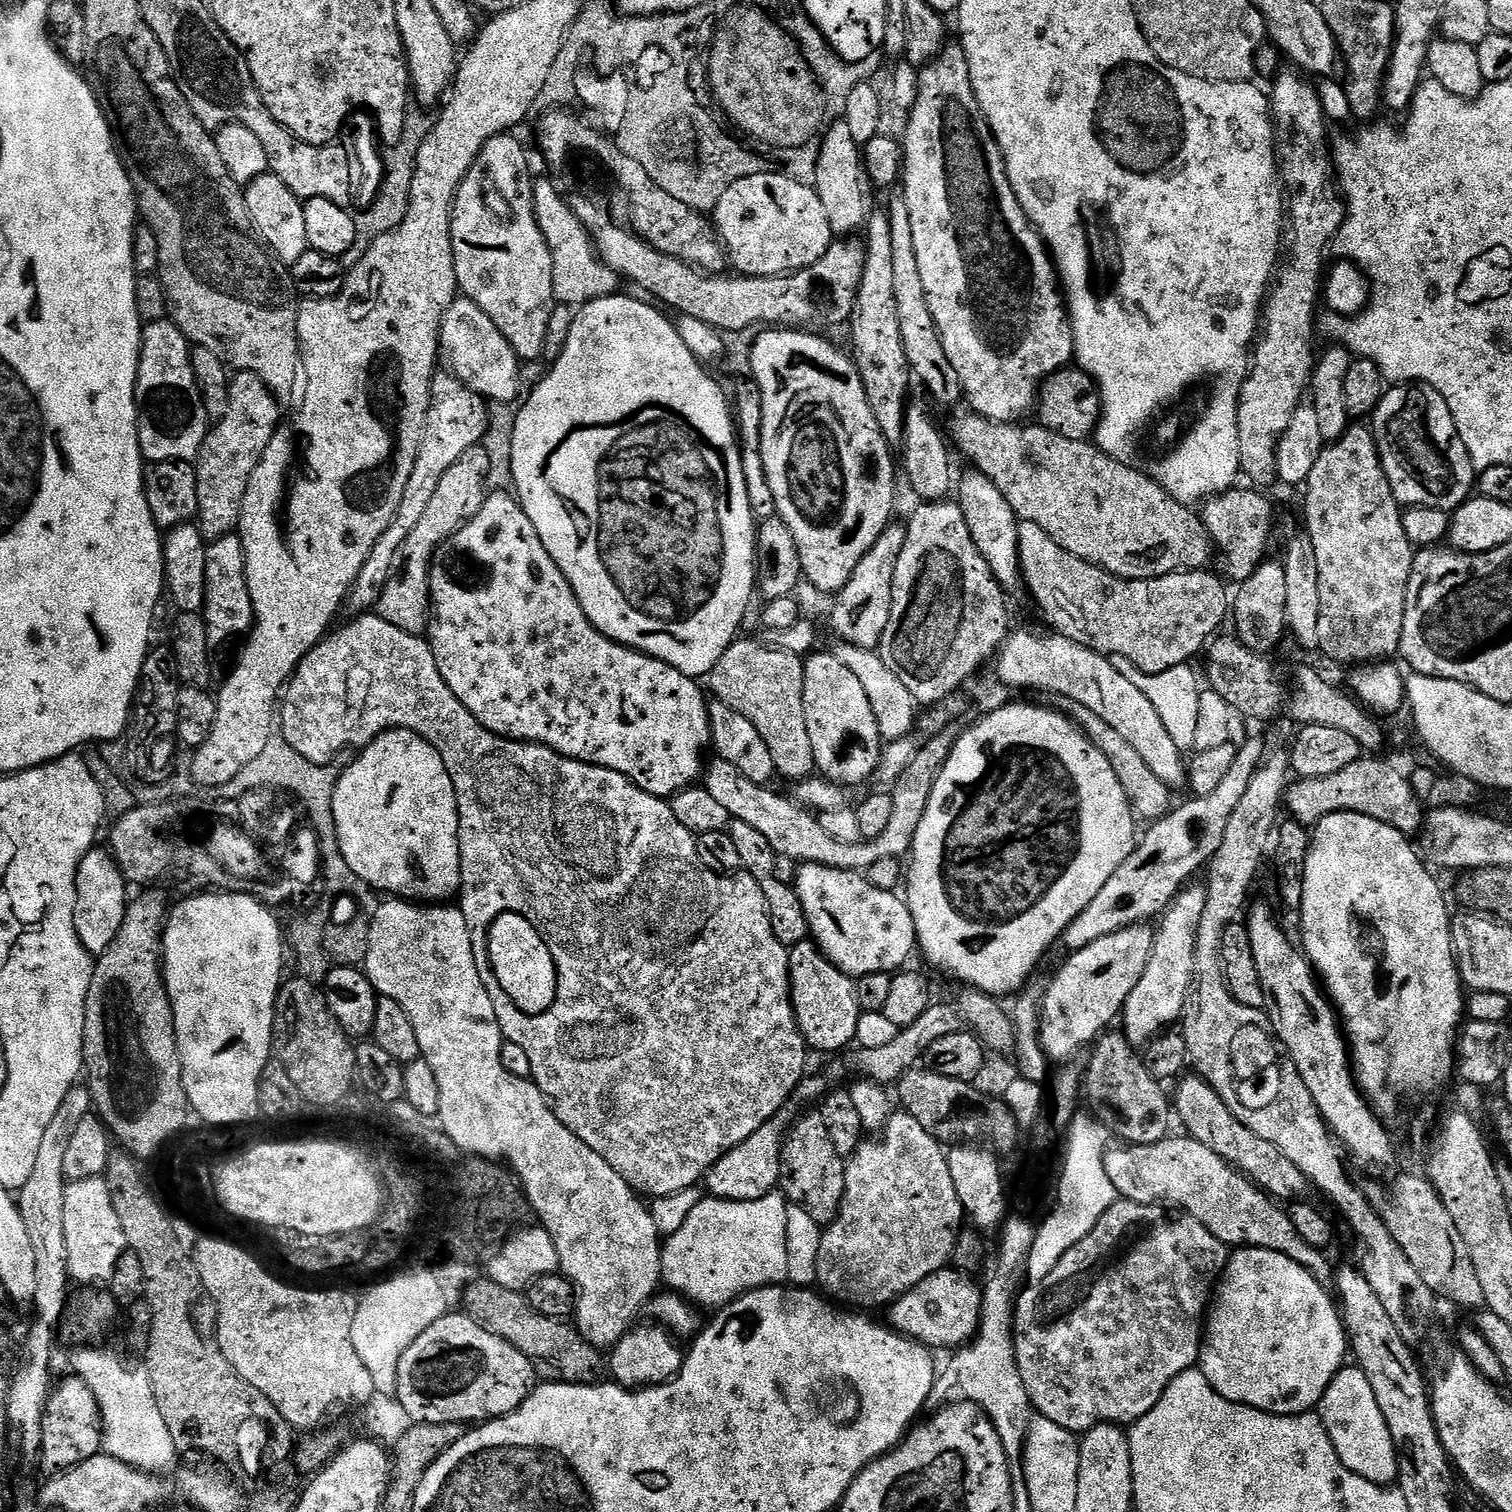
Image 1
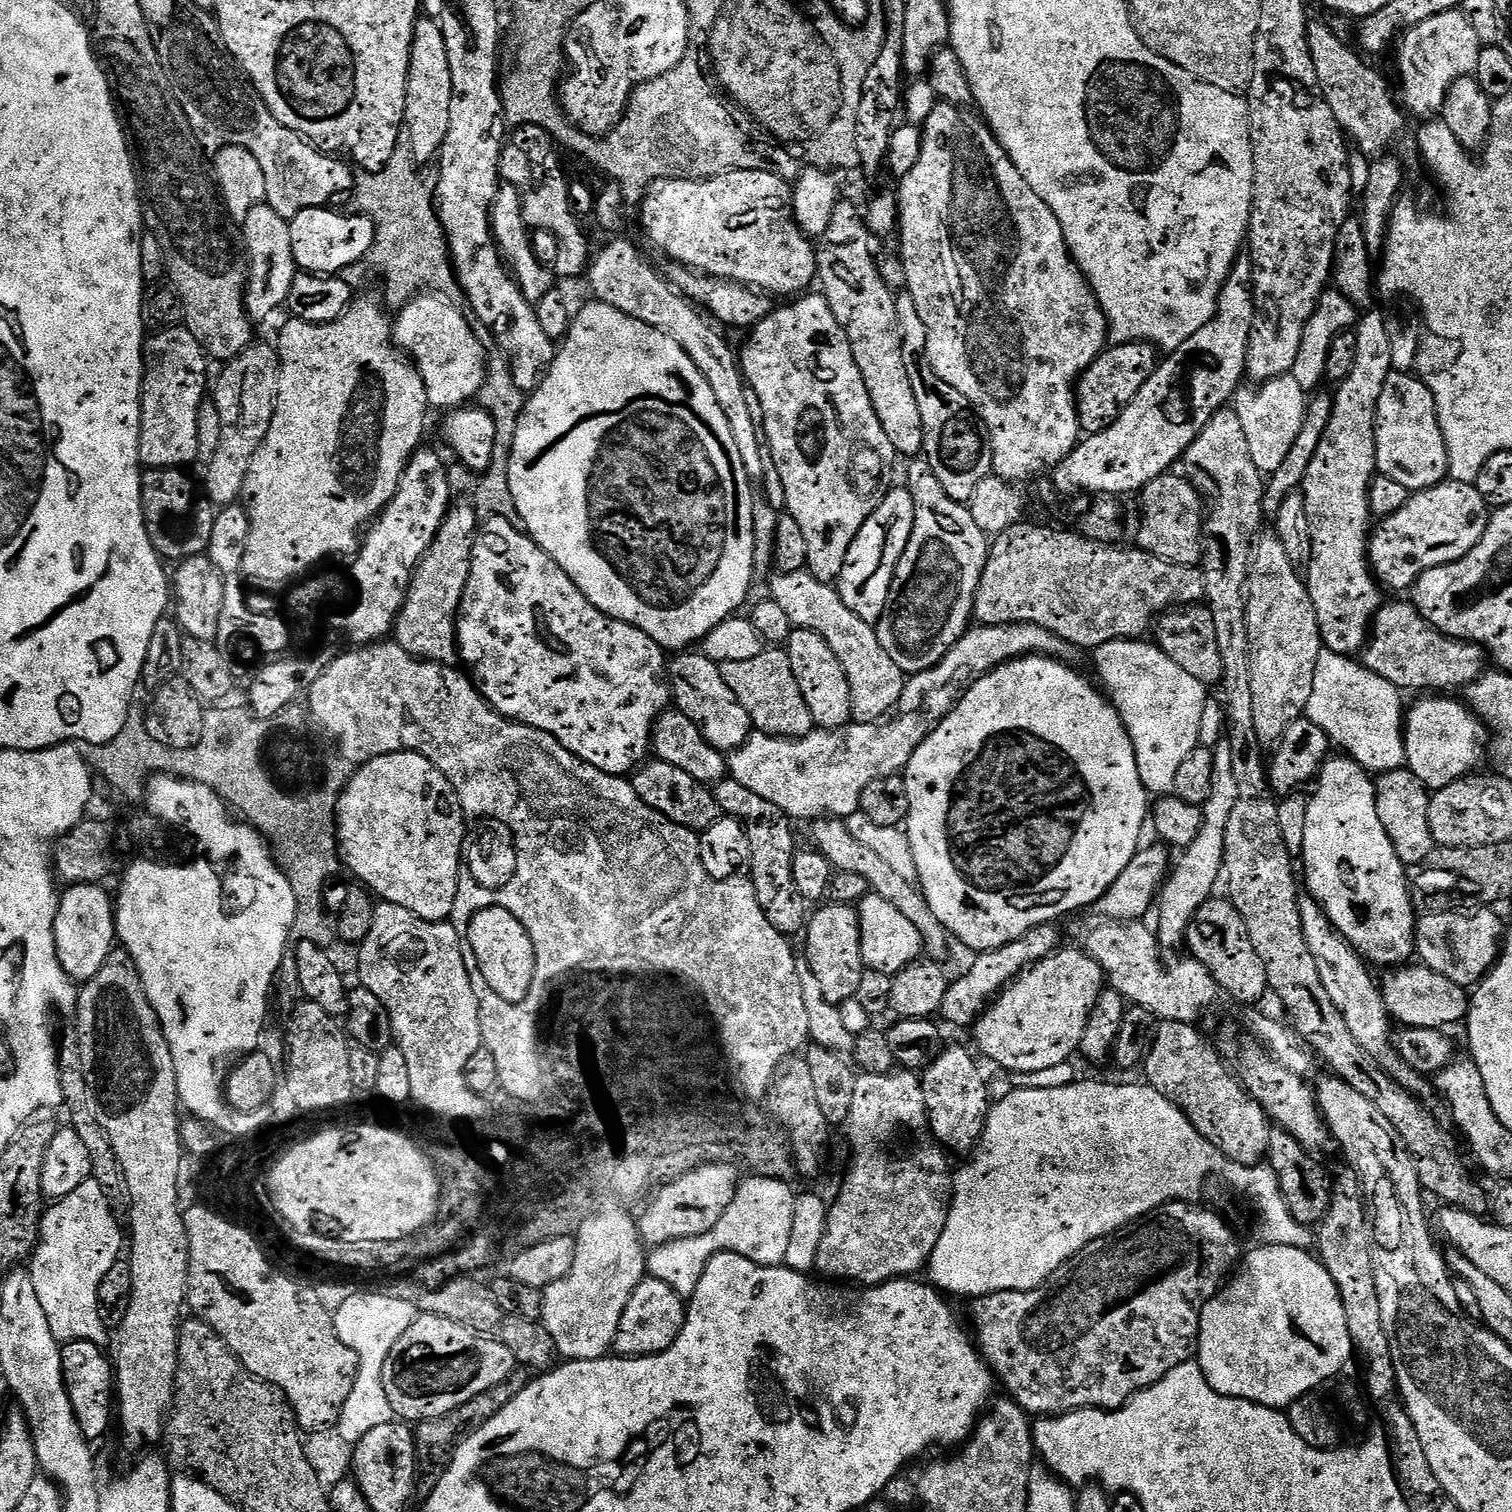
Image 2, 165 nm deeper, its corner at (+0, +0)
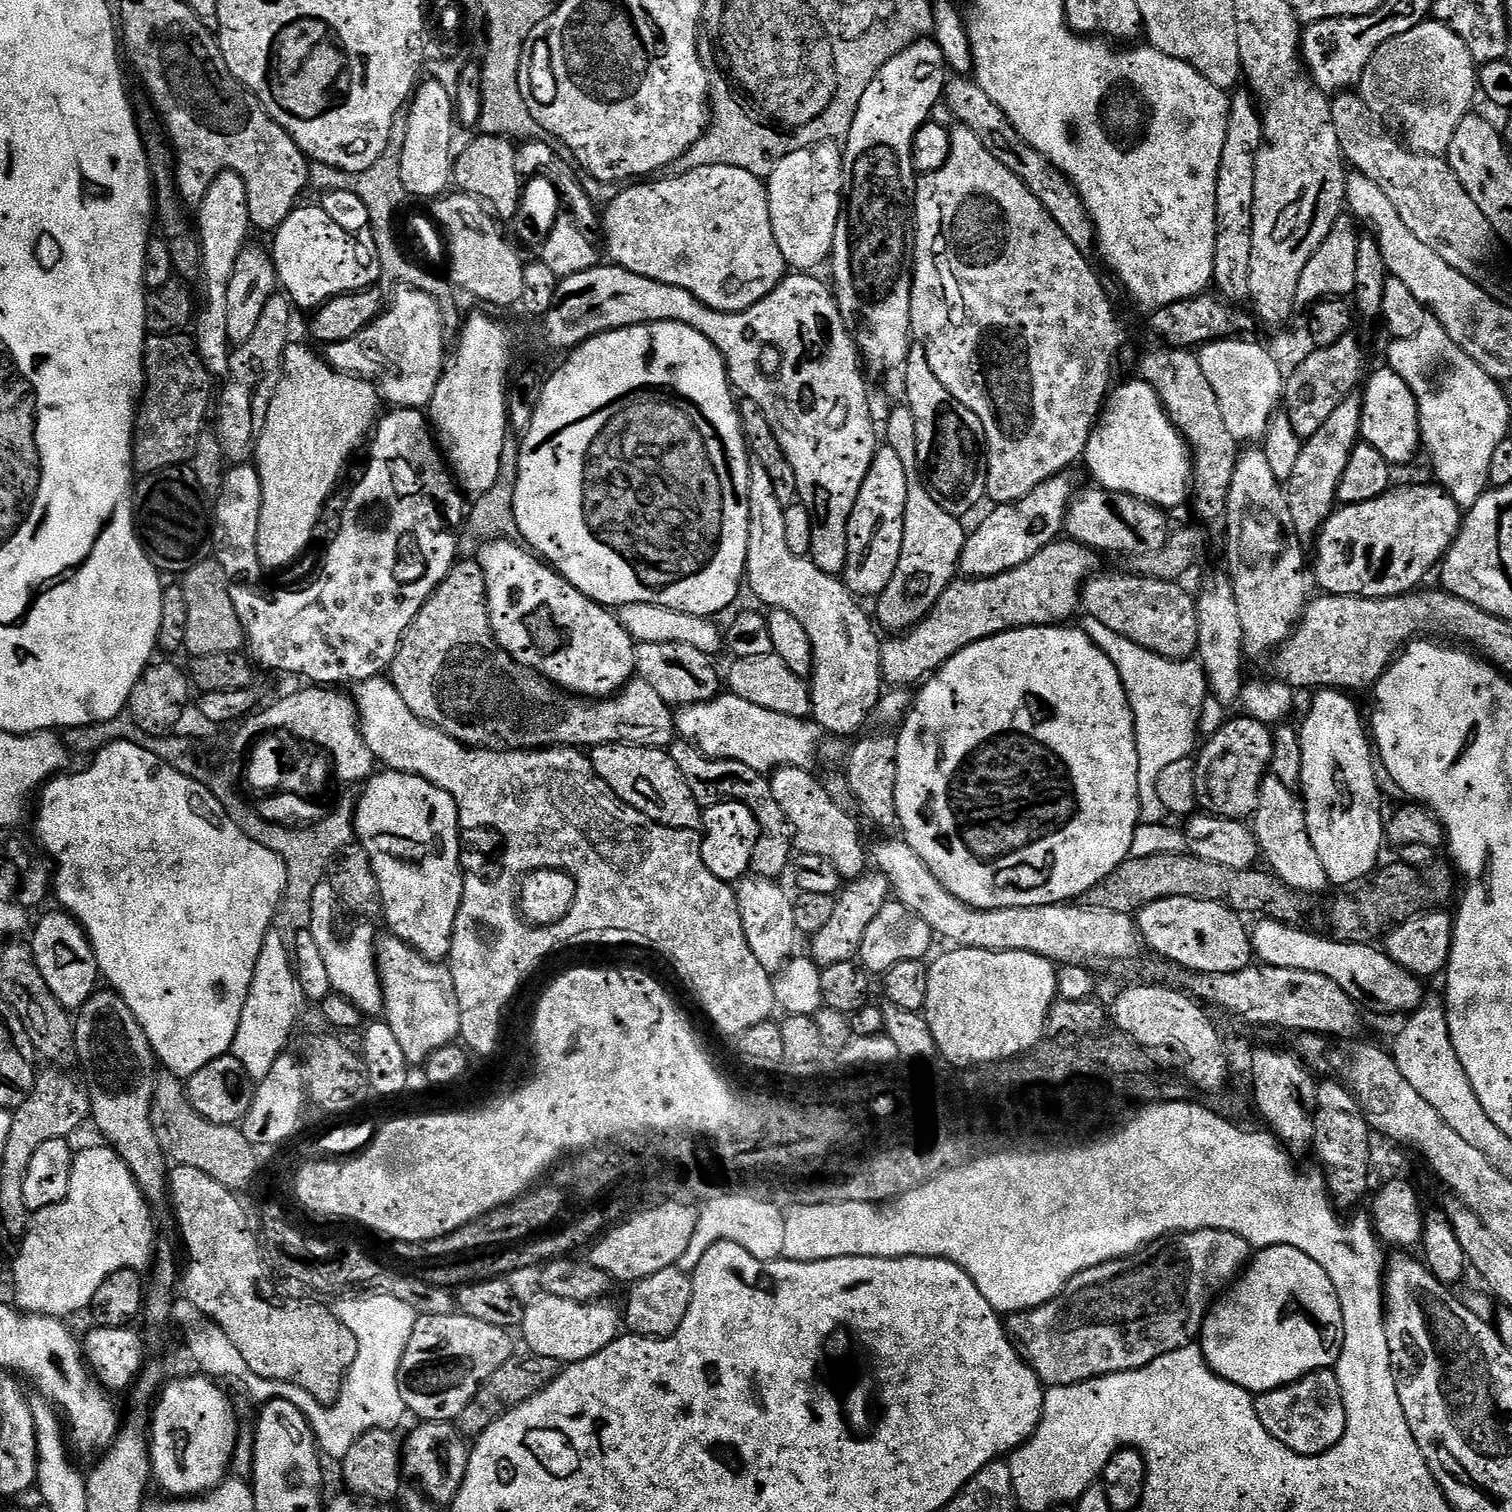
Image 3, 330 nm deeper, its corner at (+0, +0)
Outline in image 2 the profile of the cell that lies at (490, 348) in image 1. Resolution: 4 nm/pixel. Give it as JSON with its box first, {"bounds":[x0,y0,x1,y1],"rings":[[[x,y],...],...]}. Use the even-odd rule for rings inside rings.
{"bounds":[394,294,488,410],"rings":[[[420,294],[409,300],[404,308],[399,309],[397,316],[400,317],[395,317],[394,320],[396,346],[410,357],[420,372],[422,382],[426,386],[429,405],[433,409],[455,410],[475,401],[480,395],[484,379],[488,377],[488,356],[486,351],[484,352],[485,341],[476,337],[476,328],[468,325],[469,317],[467,315],[464,317],[452,304],[455,303],[444,298],[437,298],[432,294]]]}

